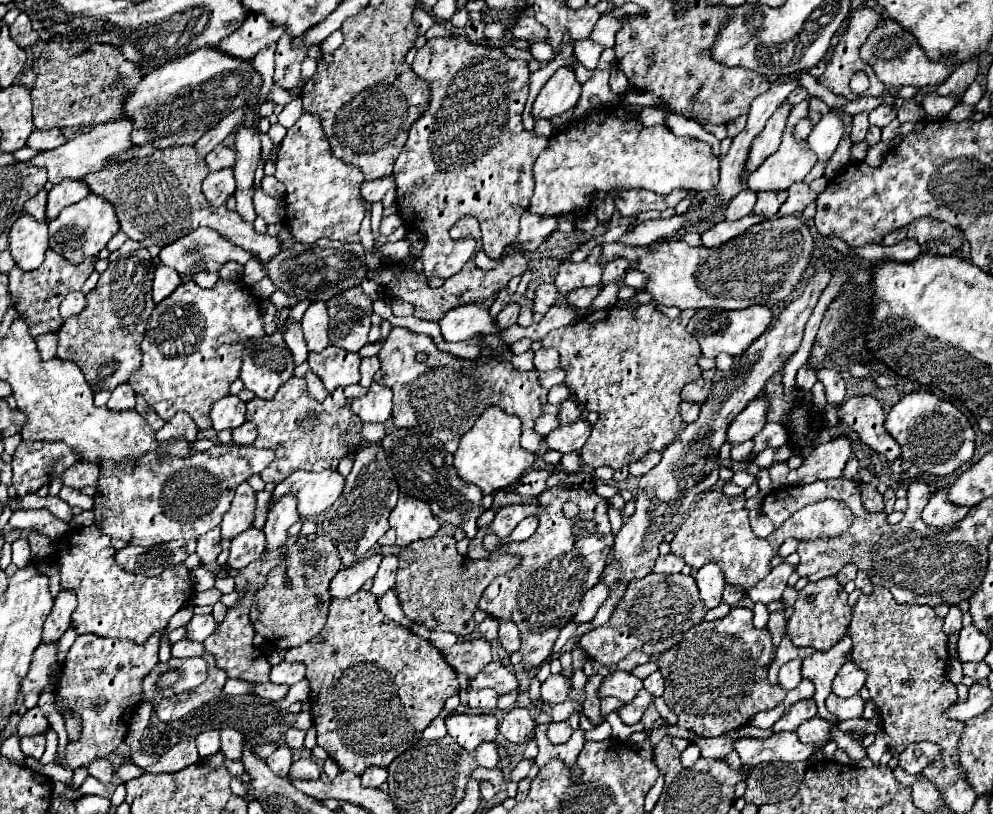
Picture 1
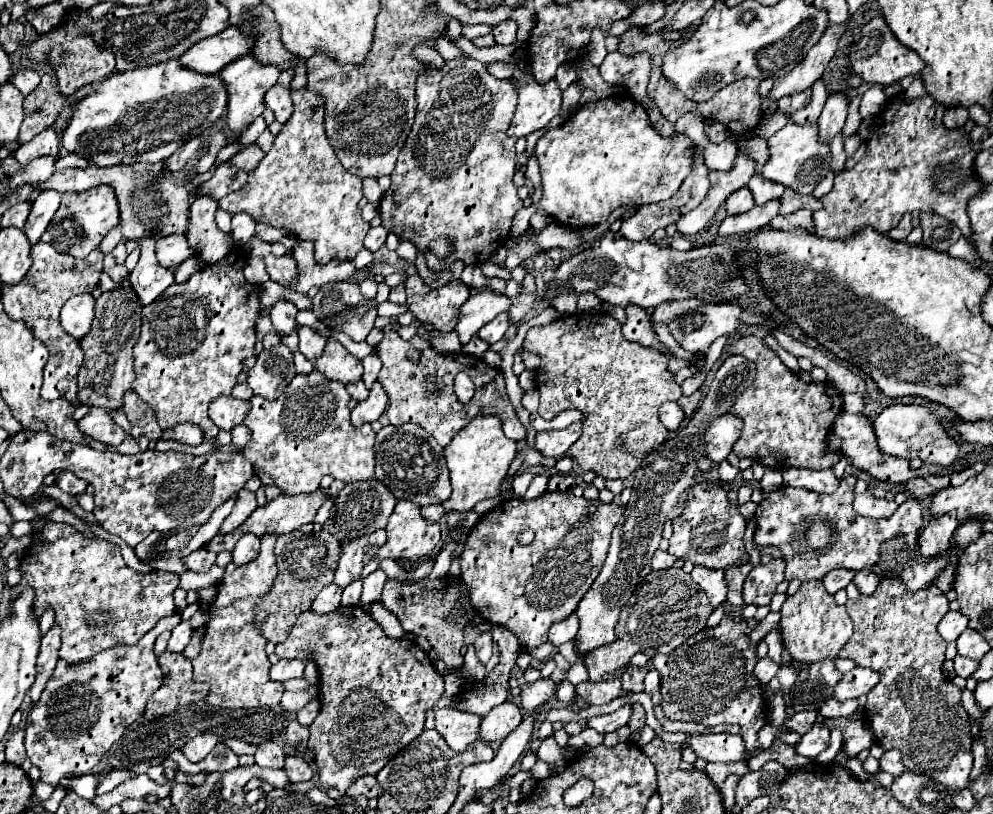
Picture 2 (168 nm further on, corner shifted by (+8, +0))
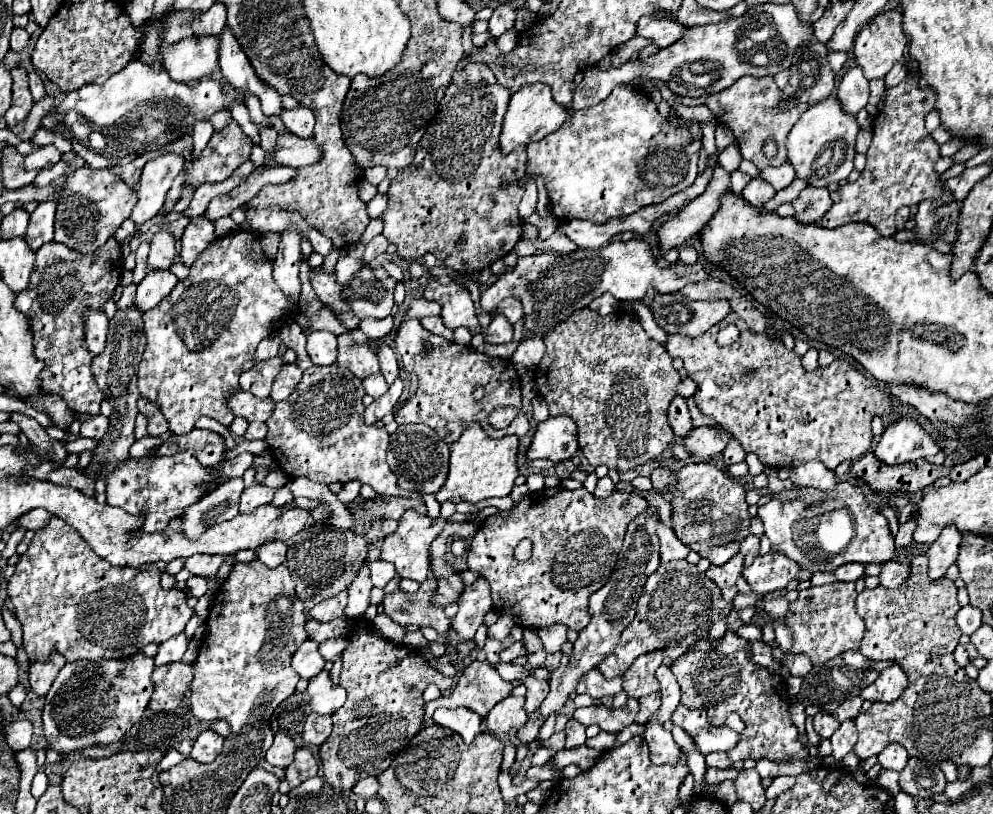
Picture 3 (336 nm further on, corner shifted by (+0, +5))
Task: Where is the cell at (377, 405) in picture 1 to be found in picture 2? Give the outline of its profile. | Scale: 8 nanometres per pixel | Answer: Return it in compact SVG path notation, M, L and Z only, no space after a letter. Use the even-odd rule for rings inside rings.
M375 383L373 389L371 389L371 393L369 393L369 397L363 399L363 401L359 401L355 405L355 409L351 411L351 423L357 425L357 427L361 427L365 423L377 421L381 417L383 409L385 409L385 405L387 405L387 393L381 387L381 383Z

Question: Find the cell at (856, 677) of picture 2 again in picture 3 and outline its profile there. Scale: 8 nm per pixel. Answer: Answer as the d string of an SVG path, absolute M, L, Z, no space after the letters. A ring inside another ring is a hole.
M893 664L885 670L881 670L879 678L873 684L865 686L859 696L863 700L871 700L871 702L875 702L875 700L893 702L901 696L901 690L905 690L905 686L907 686L907 678L905 678L903 670L897 664Z

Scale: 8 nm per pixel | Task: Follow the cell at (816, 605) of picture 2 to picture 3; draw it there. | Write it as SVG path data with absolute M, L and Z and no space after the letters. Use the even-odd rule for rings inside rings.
M833 582L833 584L811 586L807 590L801 590L799 598L791 602L787 614L787 624L795 636L795 644L791 652L803 652L811 658L813 664L821 664L845 650L859 648L865 632L865 622L855 612L855 604L853 604L855 596L857 592L853 582Z

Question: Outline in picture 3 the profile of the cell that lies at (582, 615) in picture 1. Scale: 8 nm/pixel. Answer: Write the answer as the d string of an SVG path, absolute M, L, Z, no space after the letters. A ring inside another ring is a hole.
M551 626L545 630L539 630L539 638L545 646L545 652L557 652L561 650L561 646L567 642L567 628L565 626Z

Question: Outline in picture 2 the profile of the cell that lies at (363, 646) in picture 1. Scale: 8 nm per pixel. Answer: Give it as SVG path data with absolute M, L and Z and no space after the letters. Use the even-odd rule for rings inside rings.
M339 607L327 615L305 611L299 615L289 637L277 645L279 657L309 661L309 651L321 673L321 711L311 723L309 749L315 751L319 781L323 789L337 789L341 795L349 785L365 775L377 775L401 747L417 739L425 727L425 711L433 709L443 695L443 675L439 675L425 651L411 641L389 639L383 629L361 607Z

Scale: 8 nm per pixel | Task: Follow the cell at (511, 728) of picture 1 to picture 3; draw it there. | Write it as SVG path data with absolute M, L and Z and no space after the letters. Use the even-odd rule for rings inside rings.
M509 696L497 702L483 718L487 730L495 736L507 736L511 730L523 726L527 718L523 704L525 704L525 698L515 698L515 696Z

